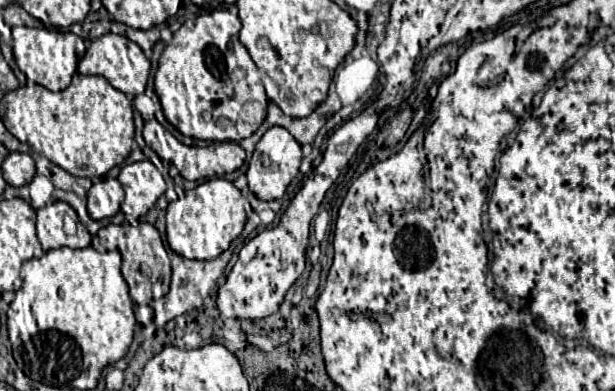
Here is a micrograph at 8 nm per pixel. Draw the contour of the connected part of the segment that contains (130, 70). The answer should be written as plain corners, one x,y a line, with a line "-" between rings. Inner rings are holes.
105,33
99,39
95,39
91,43
91,47
87,49
85,57
79,61
79,73
83,73
83,75
101,75
115,89
123,91
129,97
135,97
135,95
145,91
149,69
151,69
151,63
145,57
145,53
141,51
141,47
133,41
129,41
127,37
113,35
113,33

